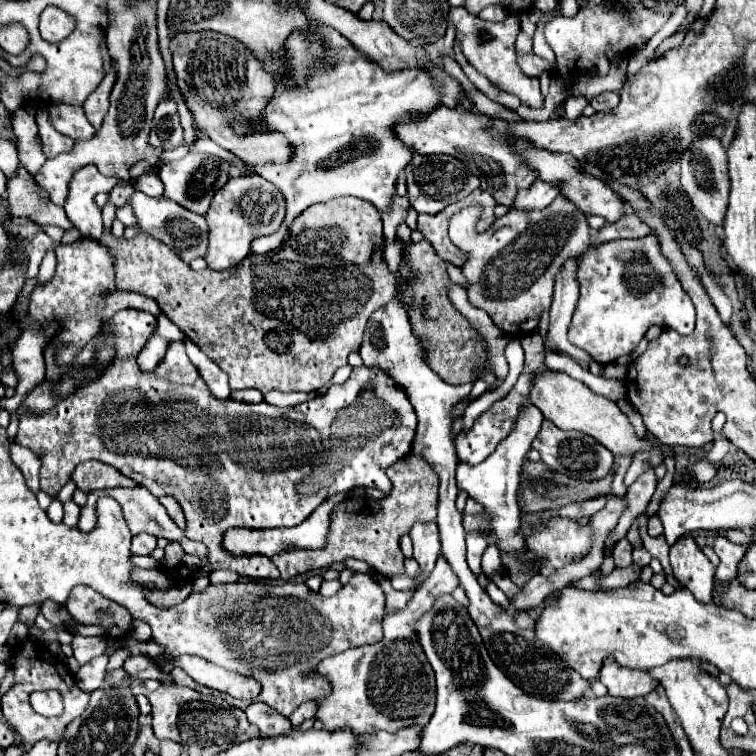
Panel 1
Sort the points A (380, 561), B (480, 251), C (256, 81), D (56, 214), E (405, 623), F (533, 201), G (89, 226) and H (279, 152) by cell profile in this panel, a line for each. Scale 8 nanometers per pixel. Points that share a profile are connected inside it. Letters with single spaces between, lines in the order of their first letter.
A
B
C H
D
E
F
G

